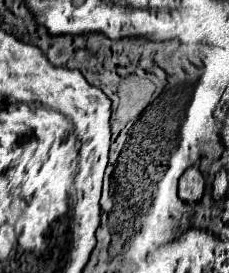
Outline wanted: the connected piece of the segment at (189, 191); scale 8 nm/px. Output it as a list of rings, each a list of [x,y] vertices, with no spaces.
[[[190,166],[184,170],[180,182],[178,182],[178,196],[184,202],[196,202],[202,198],[204,192],[204,176],[198,166]]]

